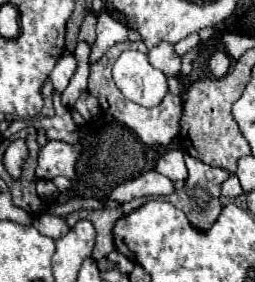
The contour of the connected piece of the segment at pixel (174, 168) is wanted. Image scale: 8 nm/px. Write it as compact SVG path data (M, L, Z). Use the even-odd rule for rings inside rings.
M169 149L155 165L155 171L169 177L171 181L185 181L187 167L185 167L185 153L181 149Z

